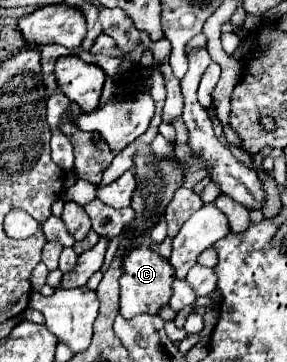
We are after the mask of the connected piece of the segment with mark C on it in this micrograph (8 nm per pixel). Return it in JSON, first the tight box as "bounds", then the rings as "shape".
{"bounds":[121,246,175,318],"shape":[[[137,246],[127,252],[123,258],[123,272],[125,276],[121,278],[121,316],[123,318],[133,318],[139,314],[159,314],[163,306],[169,304],[169,298],[173,294],[171,284],[175,280],[175,270],[157,252],[149,250],[147,246]]]}

